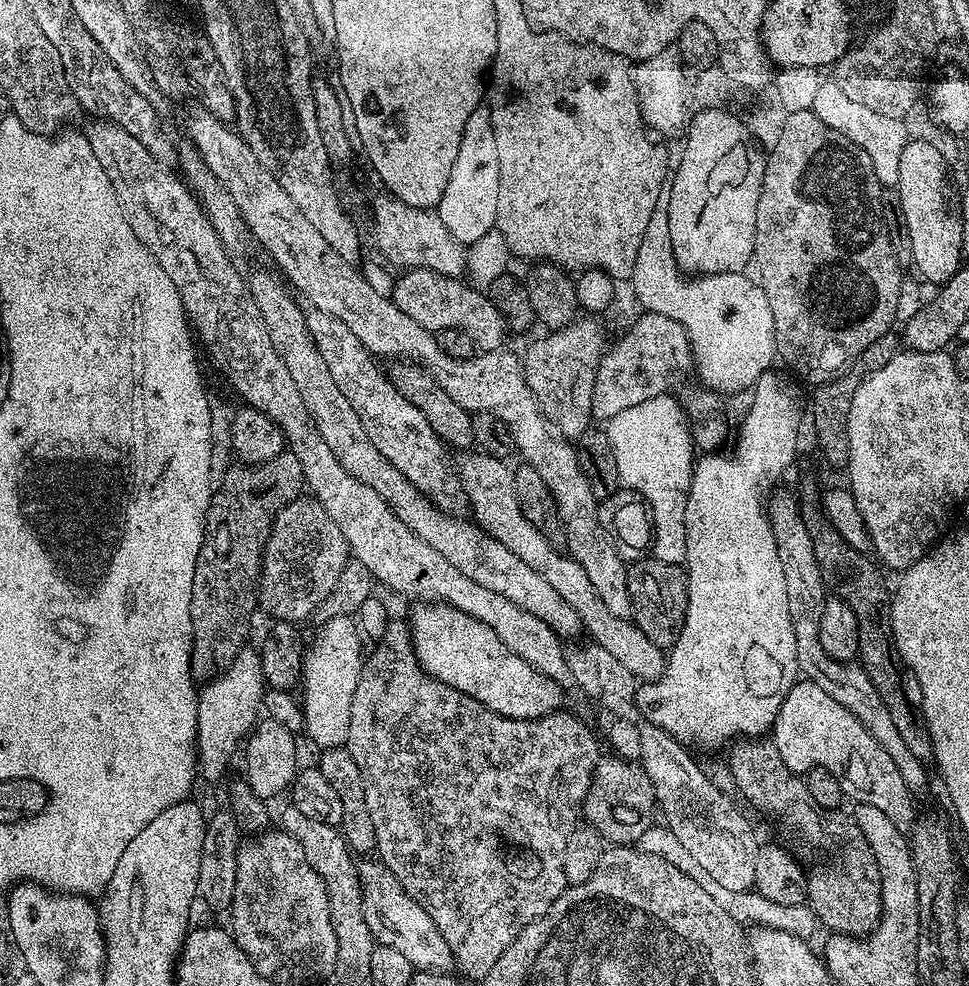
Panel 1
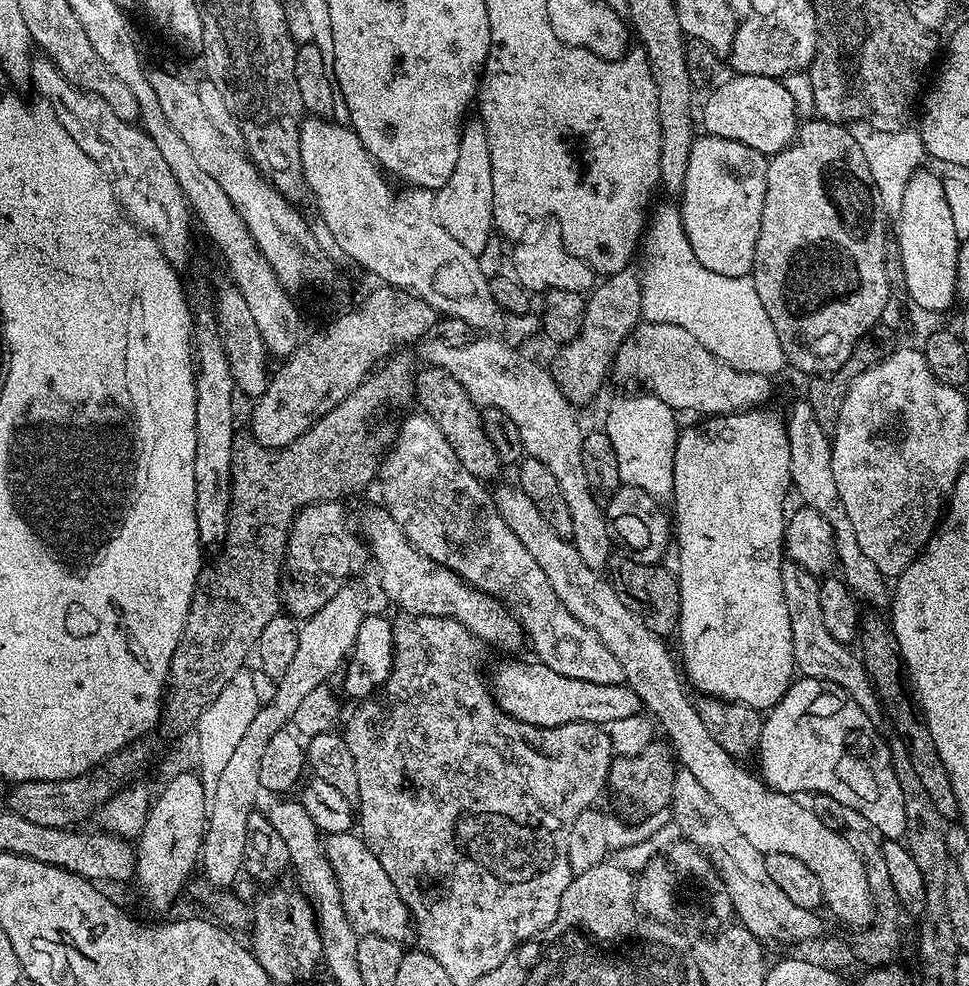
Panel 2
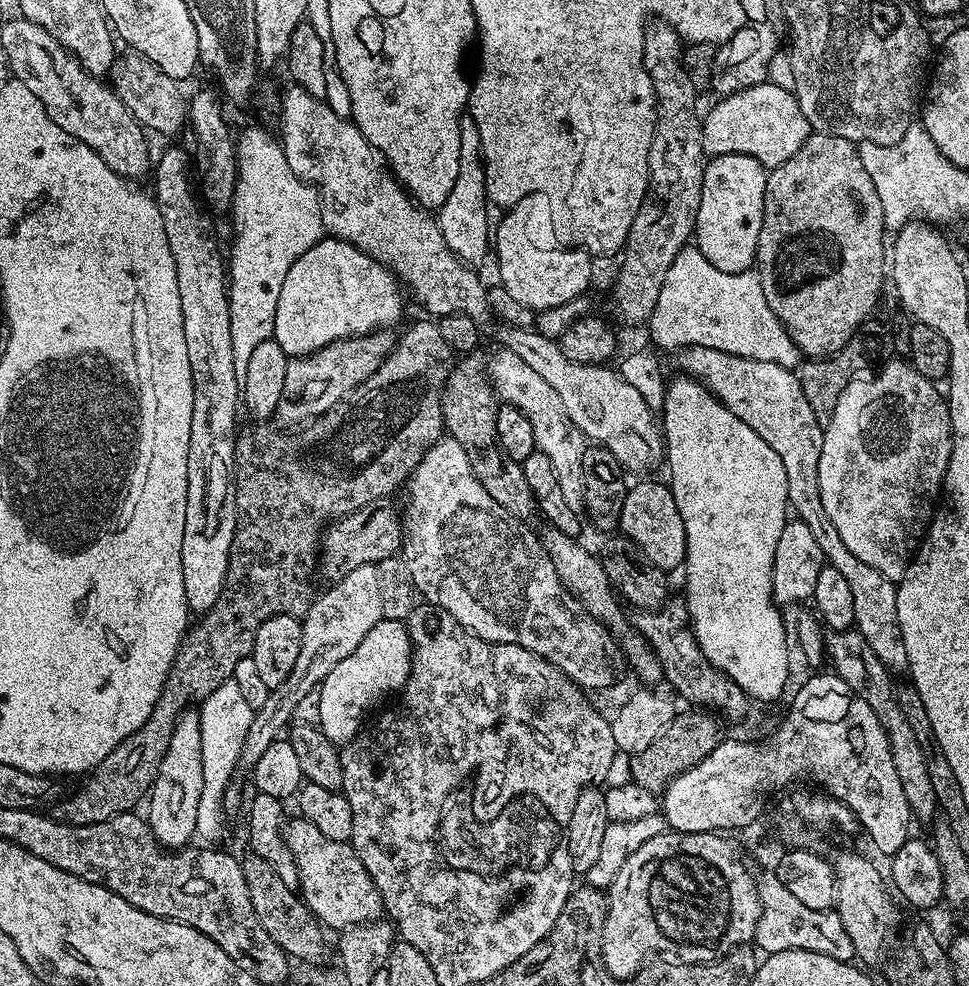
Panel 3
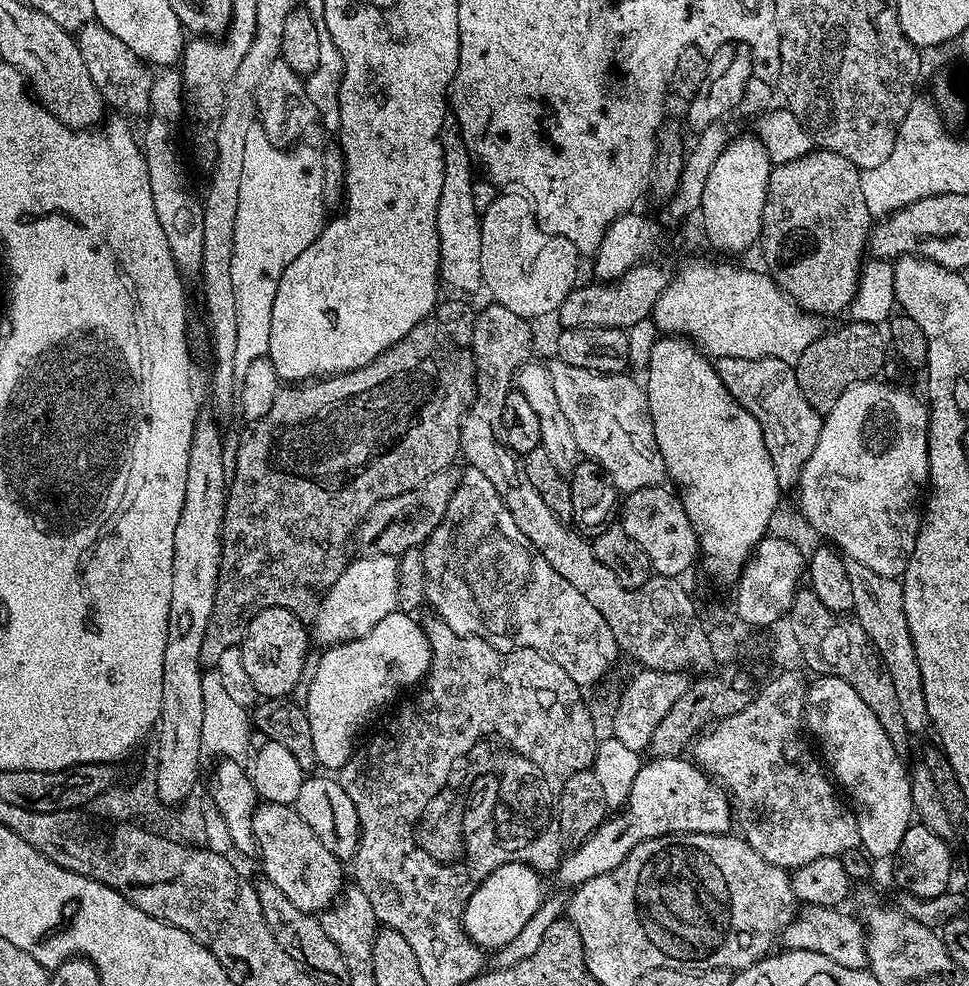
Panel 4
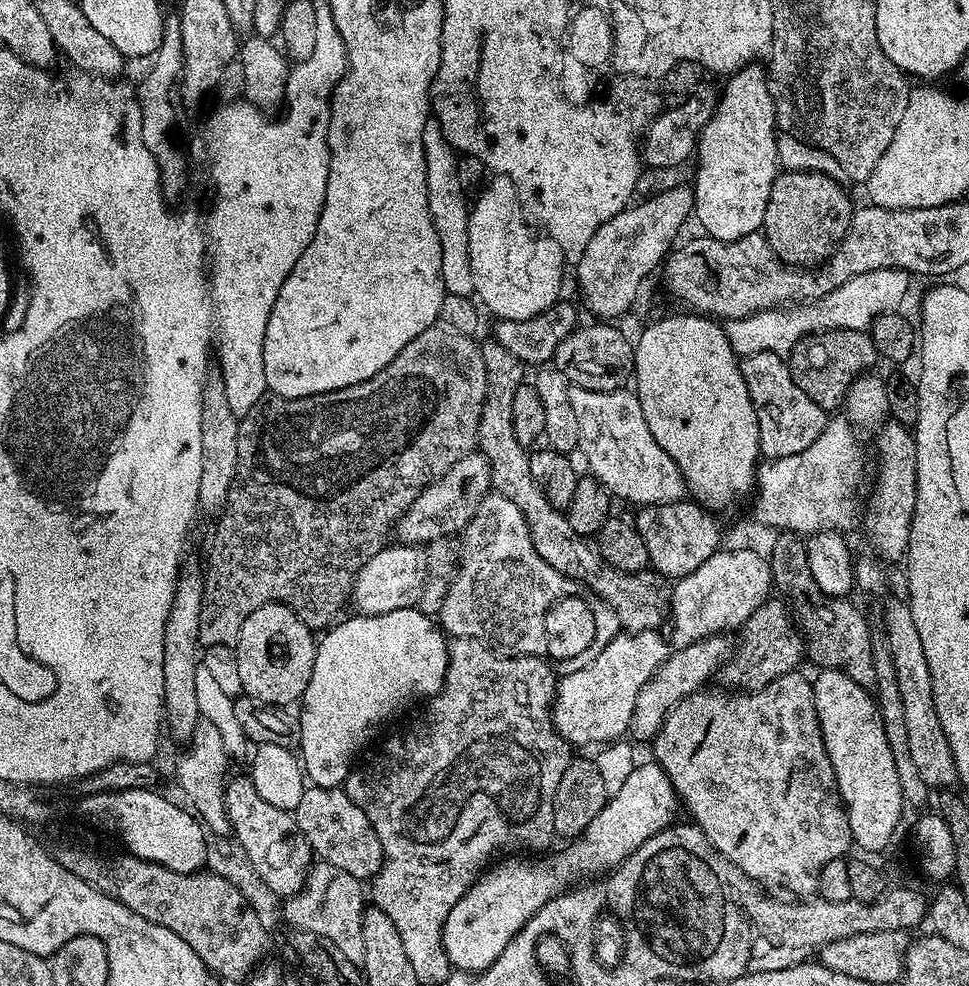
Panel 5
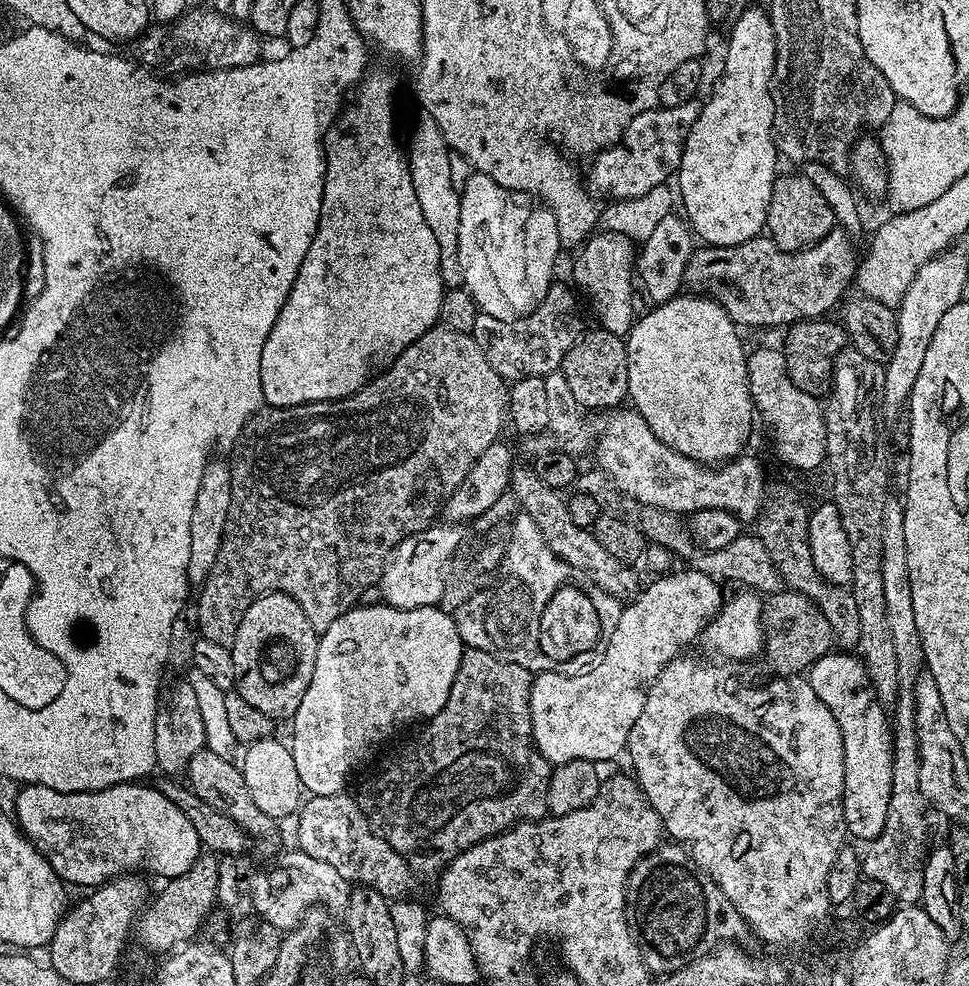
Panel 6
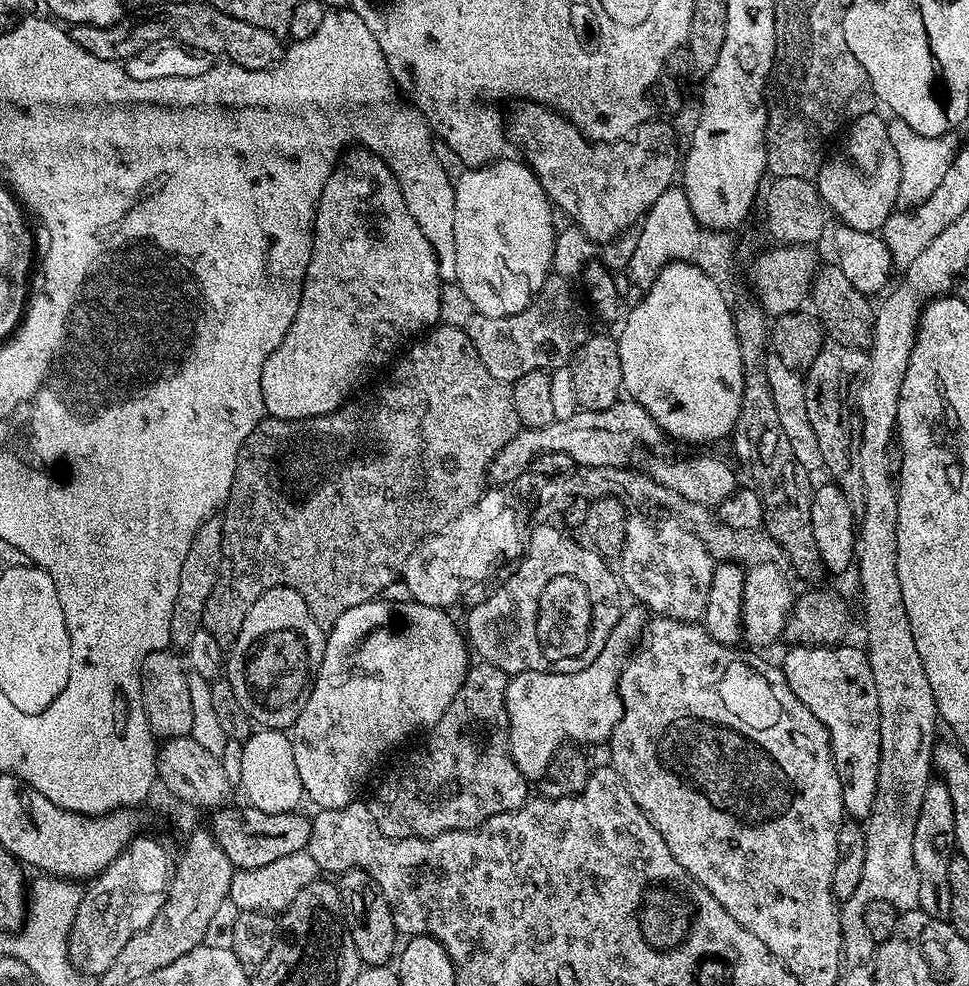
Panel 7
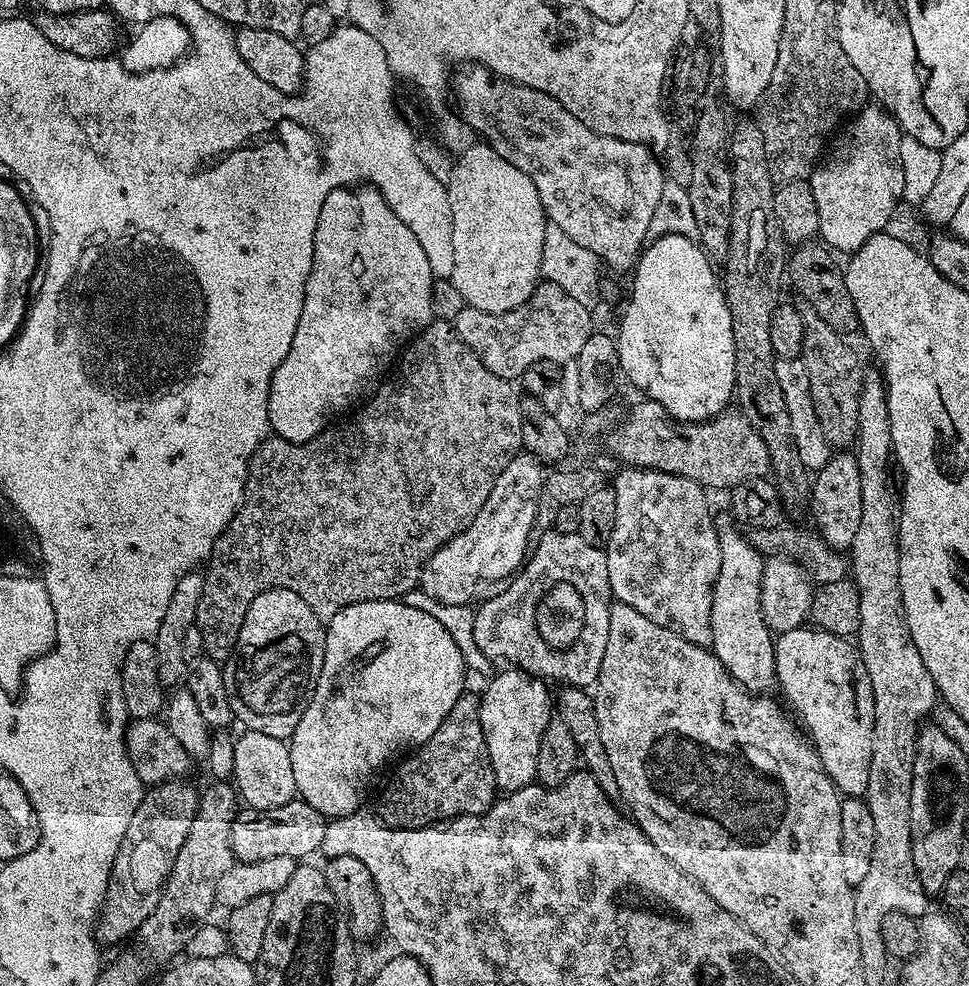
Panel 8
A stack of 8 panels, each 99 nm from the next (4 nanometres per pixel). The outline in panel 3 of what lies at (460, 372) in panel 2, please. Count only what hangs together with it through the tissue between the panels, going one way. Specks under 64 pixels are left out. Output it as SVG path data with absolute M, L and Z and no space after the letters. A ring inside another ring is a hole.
M505 350L497 351L497 356L487 361L488 379L492 381L492 390L505 404L512 404L522 414L534 430L534 442L537 449L546 458L550 458L550 466L554 466L554 474L558 477L558 486L562 494L566 494L566 502L574 509L581 507L584 499L582 486L582 454L586 447L586 437L583 432L570 422L565 407L562 406L558 393L535 371L526 366L517 354Z

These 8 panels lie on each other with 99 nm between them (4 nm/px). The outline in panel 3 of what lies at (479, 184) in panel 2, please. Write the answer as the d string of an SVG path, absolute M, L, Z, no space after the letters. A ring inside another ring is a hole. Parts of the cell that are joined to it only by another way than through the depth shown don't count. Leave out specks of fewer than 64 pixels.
M465 114L460 117L460 157L458 158L458 179L454 181L454 190L450 190L446 202L438 210L438 219L442 238L446 238L446 246L469 266L477 266L484 260L484 255L490 252L490 224L488 228L488 208L490 201L488 191L484 185L484 162L480 154L480 139L478 126L474 126L471 116Z

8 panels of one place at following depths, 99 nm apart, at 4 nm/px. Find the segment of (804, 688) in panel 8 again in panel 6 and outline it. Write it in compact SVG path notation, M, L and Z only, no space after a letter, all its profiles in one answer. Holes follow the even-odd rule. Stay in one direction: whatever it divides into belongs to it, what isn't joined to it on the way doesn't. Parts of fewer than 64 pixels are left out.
M833 650L828 655L818 658L806 673L810 686L814 686L814 694L826 702L830 714L838 722L842 730L842 746L844 747L844 827L849 837L857 836L863 842L871 842L882 834L882 826L886 826L886 810L890 810L890 781L892 770L892 726L885 705L881 704L876 692L868 682L868 669L864 667L859 655L849 654L844 650Z

